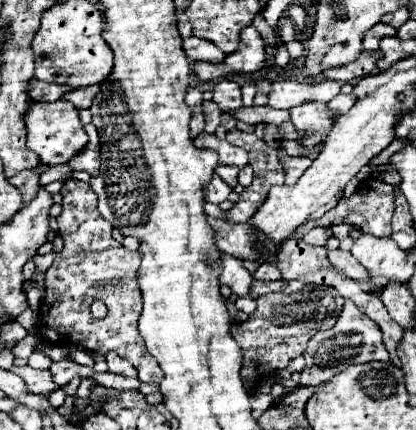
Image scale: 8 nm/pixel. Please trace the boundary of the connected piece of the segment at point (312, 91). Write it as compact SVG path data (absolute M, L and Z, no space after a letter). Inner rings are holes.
M281 73L271 85L267 105L273 109L291 109L305 101L323 101L329 103L341 89L337 81L323 83L299 83L287 73Z

